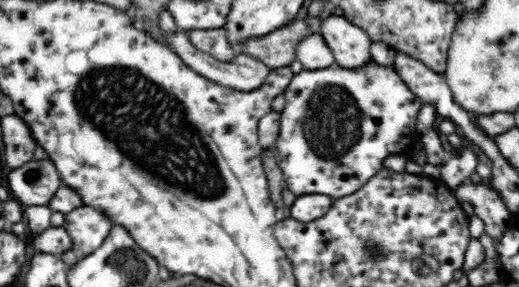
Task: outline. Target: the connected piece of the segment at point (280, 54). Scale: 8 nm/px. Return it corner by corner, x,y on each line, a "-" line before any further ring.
295,20
269,31
268,34
239,40
236,50
261,61
271,70
289,66
294,60
294,47
309,32
311,31
307,31
302,20

